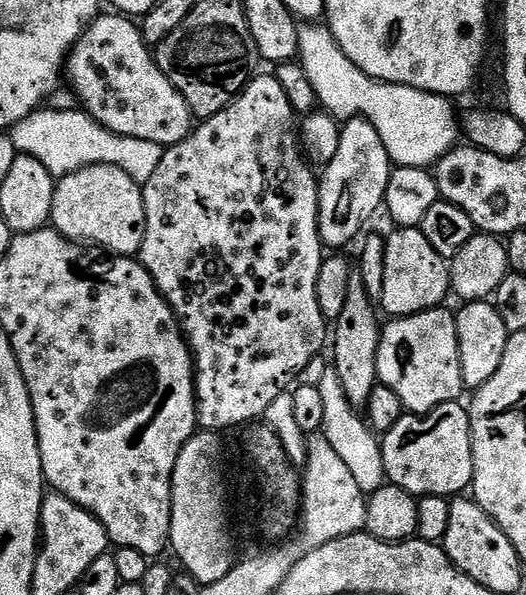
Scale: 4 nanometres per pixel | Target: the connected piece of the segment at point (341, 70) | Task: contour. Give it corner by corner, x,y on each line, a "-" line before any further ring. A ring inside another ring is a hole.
303,23
299,28
299,53
297,56
298,64
303,66
305,75
308,76
309,83
313,85
313,91
316,92
316,99
318,104
322,106
326,112
330,113
332,117
338,119
340,122
346,123
352,121
355,117
366,117
369,123
373,123
373,127
377,127
377,135
381,135
381,143
385,143
385,151
391,156
392,162
396,166
404,165
405,167
417,167
418,169
430,170
438,161
441,160
450,149
456,148
457,142
461,137
461,125
457,120
457,113
455,117
455,109
450,100
445,97
438,97
436,93
426,93
420,89
413,87
405,87
404,85
391,85
387,81
376,81
375,78
365,75
360,69
352,63
346,55
339,49
339,44
335,42
335,37
331,34
331,30
319,23

